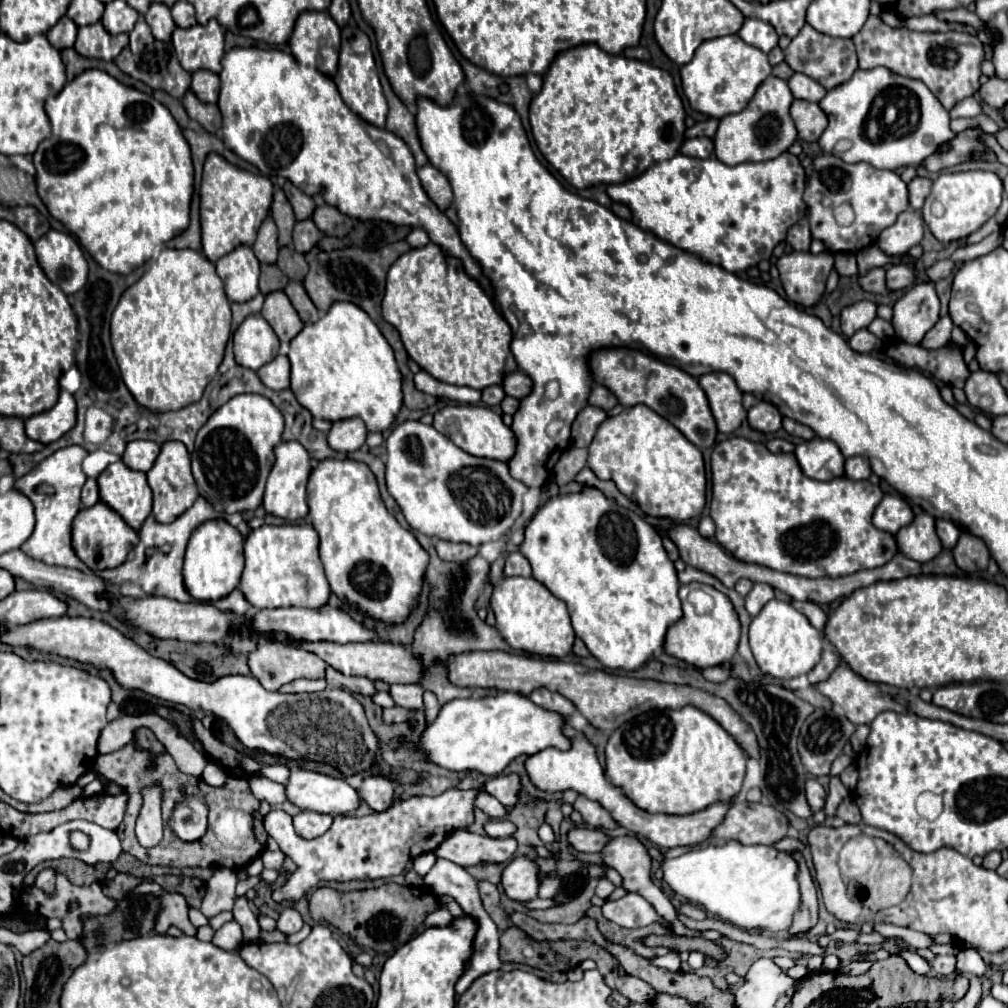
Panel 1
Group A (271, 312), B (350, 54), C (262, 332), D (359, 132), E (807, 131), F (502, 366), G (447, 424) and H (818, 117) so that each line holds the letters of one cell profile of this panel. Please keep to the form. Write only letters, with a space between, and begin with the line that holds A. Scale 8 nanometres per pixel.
A
B
C
D
E H
F
G

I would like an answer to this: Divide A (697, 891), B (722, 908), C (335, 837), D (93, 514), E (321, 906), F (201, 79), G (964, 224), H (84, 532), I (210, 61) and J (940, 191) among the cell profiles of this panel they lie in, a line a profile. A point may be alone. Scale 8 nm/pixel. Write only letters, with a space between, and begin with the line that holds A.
A B
C
D H
E
F
G J
I

